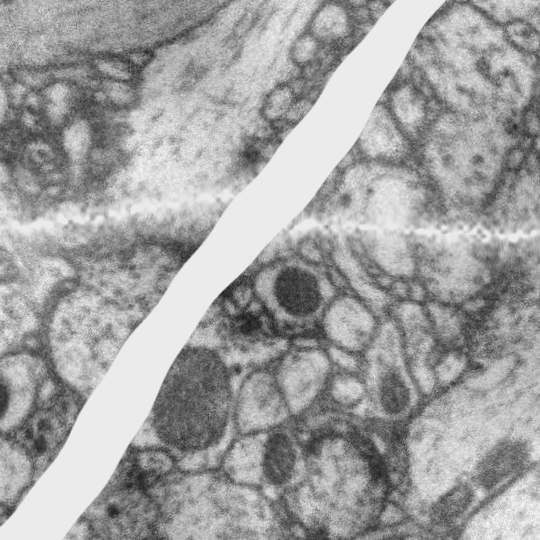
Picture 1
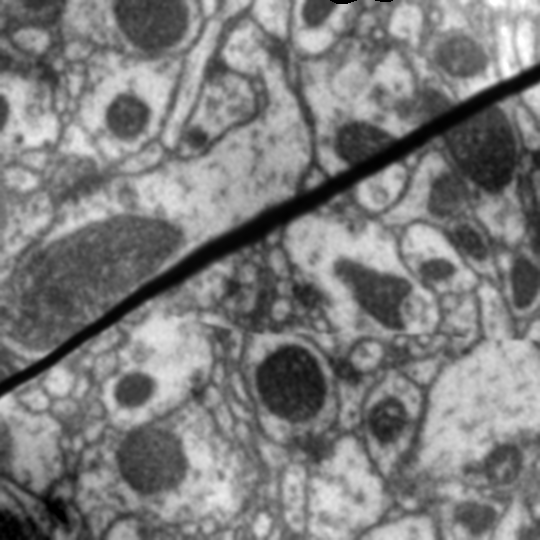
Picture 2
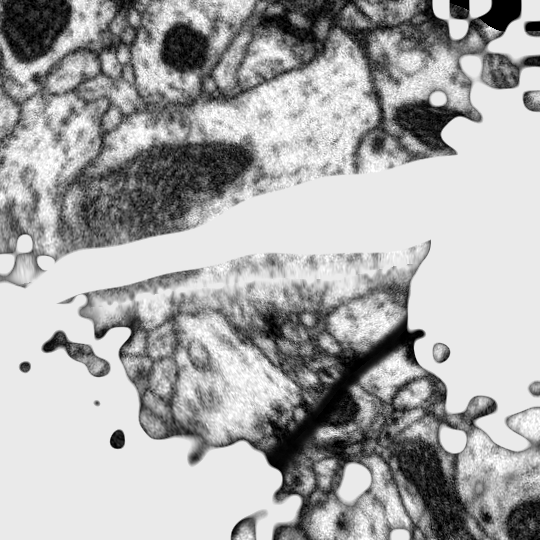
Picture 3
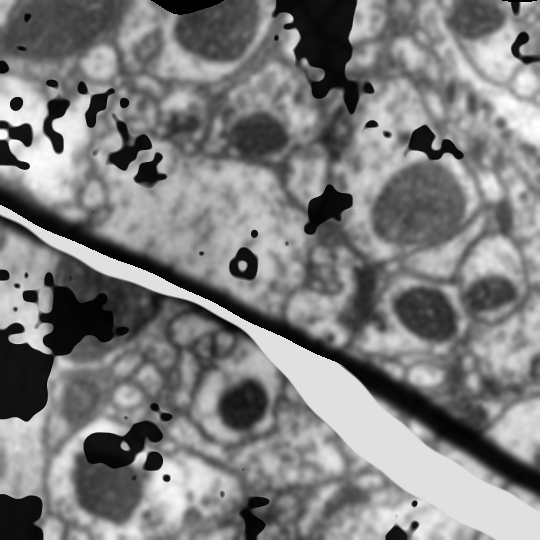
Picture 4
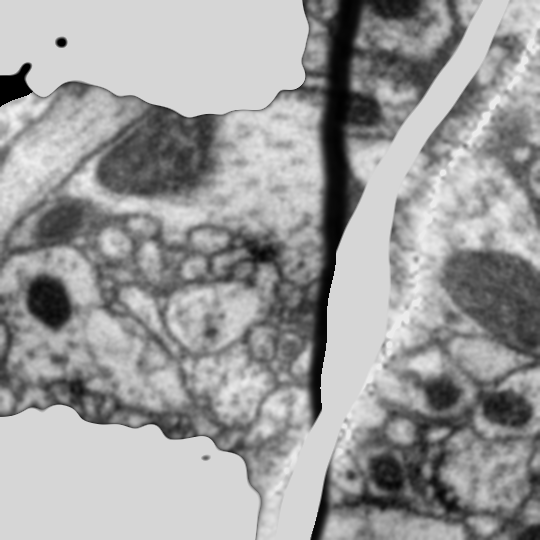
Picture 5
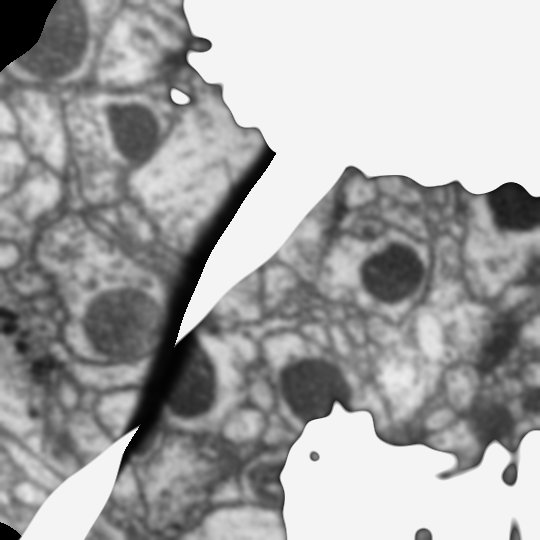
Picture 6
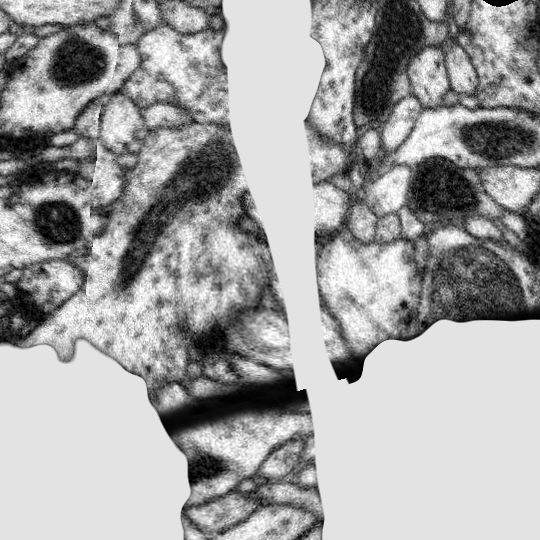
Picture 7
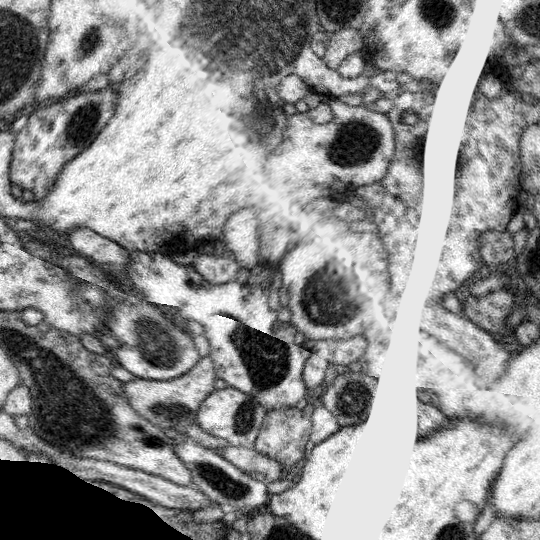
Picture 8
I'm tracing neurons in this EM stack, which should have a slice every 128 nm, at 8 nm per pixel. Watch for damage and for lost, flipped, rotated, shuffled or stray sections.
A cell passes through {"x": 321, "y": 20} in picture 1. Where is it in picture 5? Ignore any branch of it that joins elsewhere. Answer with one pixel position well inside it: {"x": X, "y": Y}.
{"x": 115, "y": 244}

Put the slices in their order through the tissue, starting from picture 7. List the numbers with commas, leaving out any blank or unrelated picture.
7, 3, 2, 8, 6, 4, 5, 1

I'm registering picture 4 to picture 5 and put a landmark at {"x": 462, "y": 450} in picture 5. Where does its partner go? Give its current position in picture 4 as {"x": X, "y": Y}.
{"x": 482, "y": 345}

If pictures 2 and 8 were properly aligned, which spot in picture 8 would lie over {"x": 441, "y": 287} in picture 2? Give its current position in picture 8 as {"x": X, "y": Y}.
{"x": 257, "y": 420}

